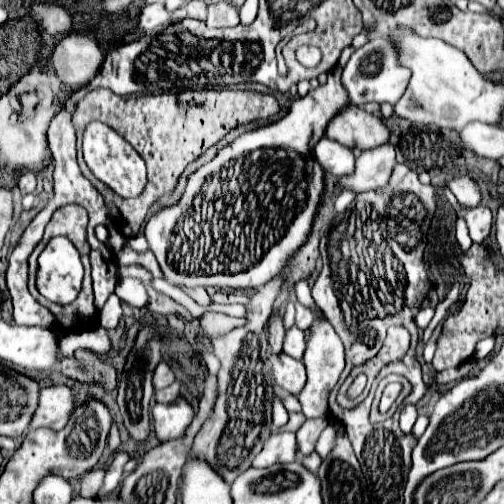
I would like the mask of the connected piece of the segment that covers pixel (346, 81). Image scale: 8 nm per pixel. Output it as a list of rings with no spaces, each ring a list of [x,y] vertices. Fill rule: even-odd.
[[[372,38],[370,42],[366,42],[362,48],[358,48],[348,64],[342,70],[342,86],[348,92],[348,100],[356,106],[362,106],[366,102],[390,102],[396,104],[396,100],[404,94],[406,84],[408,84],[408,68],[400,68],[396,64],[396,52],[394,46],[390,44],[388,38]]]

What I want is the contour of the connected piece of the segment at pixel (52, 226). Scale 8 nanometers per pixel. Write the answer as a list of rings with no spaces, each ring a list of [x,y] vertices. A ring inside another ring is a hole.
[[[62,206],[60,210],[54,212],[50,224],[48,224],[48,238],[54,236],[66,236],[70,238],[76,248],[80,250],[86,274],[84,278],[90,278],[90,244],[86,240],[86,224],[88,224],[88,212],[82,210],[80,206]]]

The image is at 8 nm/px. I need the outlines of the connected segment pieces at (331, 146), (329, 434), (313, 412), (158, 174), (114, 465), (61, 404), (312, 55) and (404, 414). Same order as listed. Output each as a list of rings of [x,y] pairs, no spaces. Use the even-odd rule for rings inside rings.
[[[324,138],[314,146],[312,152],[324,172],[330,172],[334,176],[342,176],[344,172],[352,172],[354,154],[350,152],[350,148],[342,146],[340,142]]]
[[[328,424],[328,426],[324,428],[324,432],[320,434],[320,438],[318,438],[318,444],[316,444],[316,452],[318,452],[320,456],[326,456],[326,454],[332,450],[332,440],[334,440],[334,436],[336,436],[336,428]]]
[[[316,320],[312,324],[312,336],[306,344],[302,362],[306,366],[306,376],[308,376],[304,390],[298,394],[302,412],[306,418],[328,416],[328,394],[334,388],[334,384],[338,382],[340,372],[344,370],[344,346],[340,344],[340,338],[336,336],[336,332],[332,332],[332,326],[328,324],[328,320]]]
[[[108,88],[90,90],[78,104],[72,116],[72,124],[76,128],[77,137],[77,161],[82,168],[82,174],[98,188],[98,192],[104,196],[106,204],[112,210],[112,218],[118,222],[118,228],[126,238],[136,236],[144,224],[144,216],[148,208],[166,192],[170,192],[176,186],[176,180],[180,172],[198,156],[202,150],[216,144],[218,138],[224,136],[230,128],[252,122],[258,118],[268,118],[278,114],[278,102],[270,94],[258,94],[258,92],[232,92],[232,90],[204,90],[194,96],[194,100],[186,102],[180,100],[176,94],[136,94],[136,96],[118,96]],[[100,120],[120,132],[134,148],[140,152],[148,166],[148,184],[144,192],[138,198],[120,198],[114,194],[106,184],[94,178],[94,174],[88,170],[83,160],[82,138],[84,128],[88,122]]]
[[[116,452],[116,456],[112,458],[112,462],[106,466],[106,476],[104,476],[104,484],[98,492],[98,498],[108,496],[110,492],[114,492],[118,488],[118,484],[123,481],[123,467],[128,462],[128,454],[126,452]]]
[[[48,386],[40,390],[38,408],[32,414],[30,428],[52,428],[60,430],[68,422],[68,416],[74,408],[72,390],[68,386]]]
[[[300,46],[296,50],[296,58],[300,60],[302,66],[312,68],[312,66],[316,66],[320,62],[320,50],[316,46]]]
[[[404,406],[402,412],[400,412],[400,430],[402,430],[404,434],[410,434],[416,418],[418,418],[416,406]]]

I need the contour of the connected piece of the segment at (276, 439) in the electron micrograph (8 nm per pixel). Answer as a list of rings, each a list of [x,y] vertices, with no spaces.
[[[274,434],[266,440],[262,452],[256,456],[252,466],[268,468],[276,462],[292,462],[296,458],[296,438],[294,434]]]

